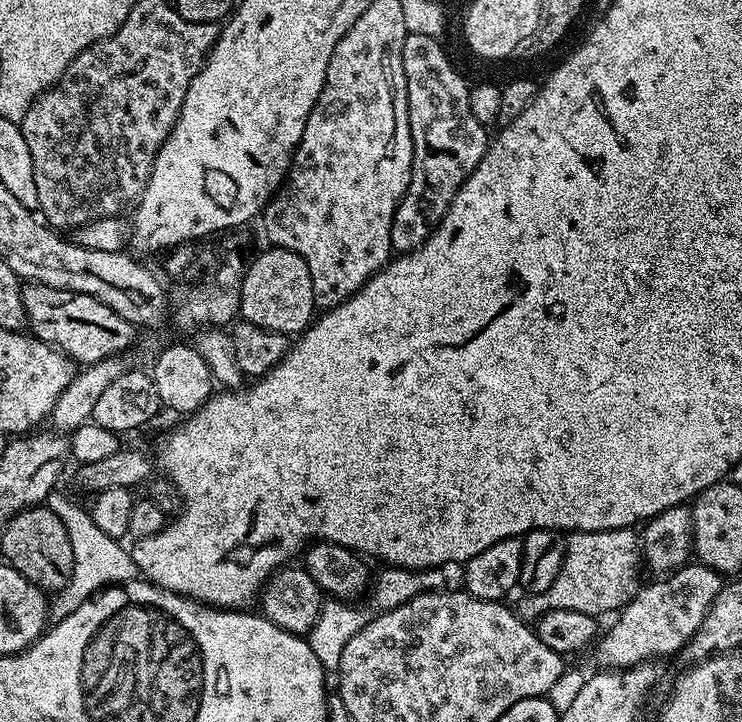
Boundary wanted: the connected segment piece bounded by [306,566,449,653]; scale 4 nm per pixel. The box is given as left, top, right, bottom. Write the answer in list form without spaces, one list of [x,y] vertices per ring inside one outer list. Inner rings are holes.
[[[391,566],[383,569],[385,572],[380,577],[375,577],[374,583],[370,588],[370,597],[372,596],[372,610],[368,608],[359,608],[359,603],[349,602],[344,598],[328,598],[320,605],[320,613],[318,614],[318,622],[314,622],[314,626],[308,631],[307,641],[310,650],[319,653],[322,646],[318,643],[318,638],[324,638],[324,642],[333,652],[339,652],[346,646],[346,642],[350,642],[350,638],[354,638],[354,634],[358,634],[358,630],[362,630],[362,626],[366,626],[368,621],[372,619],[374,613],[389,612],[398,606],[402,606],[406,602],[410,602],[414,598],[418,598],[427,592],[439,592],[447,589],[448,576],[443,567],[439,568],[393,568]]]

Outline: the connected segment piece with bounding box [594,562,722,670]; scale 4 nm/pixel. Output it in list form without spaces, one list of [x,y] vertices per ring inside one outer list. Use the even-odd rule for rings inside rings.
[[[689,562],[675,572],[667,573],[666,578],[653,580],[656,581],[645,583],[619,609],[617,620],[609,626],[608,633],[599,637],[594,653],[601,669],[633,668],[635,664],[655,661],[655,656],[675,657],[688,644],[698,626],[702,626],[702,618],[706,618],[722,587],[721,573],[699,562]]]

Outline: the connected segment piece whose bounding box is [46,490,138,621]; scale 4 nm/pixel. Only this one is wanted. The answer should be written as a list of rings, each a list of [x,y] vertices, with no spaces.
[[[53,490],[46,501],[46,506],[62,520],[66,526],[66,534],[70,534],[70,550],[74,550],[74,570],[70,574],[70,582],[50,600],[50,616],[53,621],[66,618],[82,606],[97,592],[118,584],[126,584],[137,579],[136,563],[132,561],[129,549],[121,541],[110,538],[110,534],[102,534],[98,526],[94,526],[92,513],[87,507],[75,504],[68,496],[63,496],[60,490]]]

